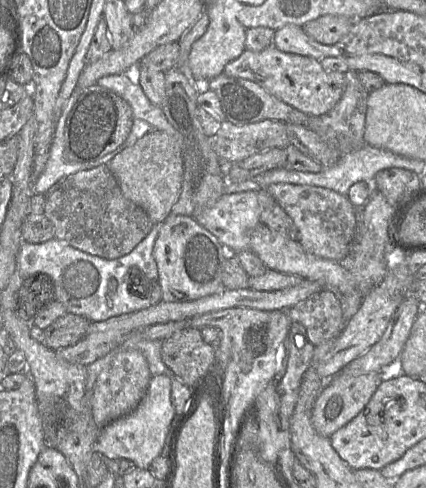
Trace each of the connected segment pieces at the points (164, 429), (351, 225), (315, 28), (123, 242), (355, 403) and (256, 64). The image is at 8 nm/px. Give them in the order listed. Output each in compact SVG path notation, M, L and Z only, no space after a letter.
M167 375L152 376L147 392L139 405L131 413L118 418L106 426L100 428L94 444L94 451L114 460L128 459L135 463L138 468L149 469L154 458L161 455L165 440L170 432L170 439L175 430L175 408L171 401L171 379Z
M273 183L263 188L267 189L292 218L298 229L297 241L307 252L337 262L346 257L357 229L357 209L347 196L331 189L311 185Z
M327 14L309 21L303 28L315 41L331 45L337 43L350 31L354 21L346 16Z
M107 164L61 178L44 196L44 214L53 225L54 238L103 259L127 255L155 225L143 208L122 194Z
M340 372L332 379L325 381L326 386L317 397L311 417L316 432L330 438L333 433L347 425L363 411L382 380L382 375L376 373L349 376L342 375Z
M273 45L259 52L245 50L225 66L223 73L251 80L281 101L313 116L329 112L341 99L346 86L344 73L326 70L317 59L284 52Z

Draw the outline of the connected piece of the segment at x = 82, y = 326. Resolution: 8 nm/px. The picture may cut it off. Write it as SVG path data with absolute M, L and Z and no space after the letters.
M66 313L44 329L44 345L53 350L72 346L86 336L90 324L83 316Z

